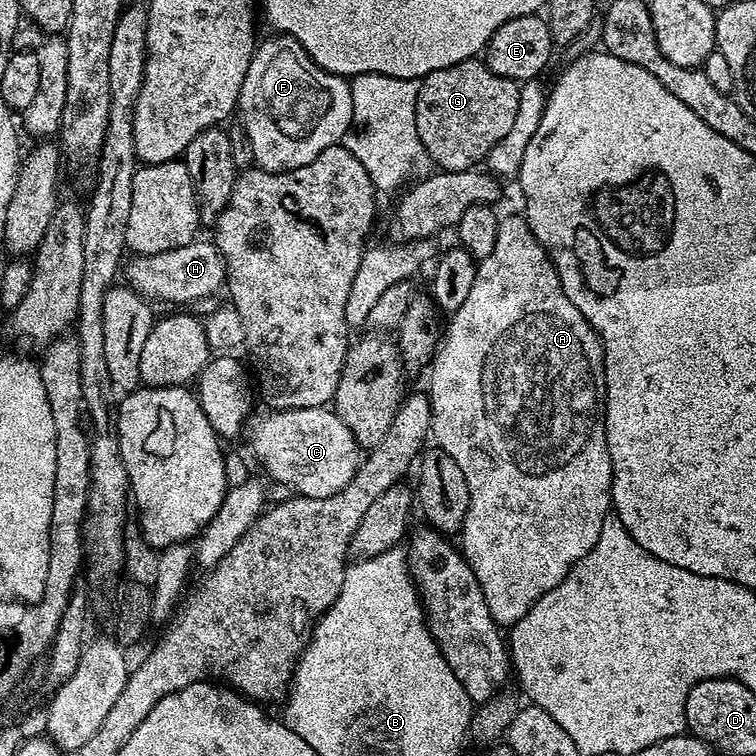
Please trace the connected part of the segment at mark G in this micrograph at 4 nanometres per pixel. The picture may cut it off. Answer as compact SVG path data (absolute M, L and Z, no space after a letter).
M480 58L463 60L423 77L418 90L416 121L418 138L422 138L429 161L445 172L483 165L495 143L515 126L520 92L517 81L494 74Z

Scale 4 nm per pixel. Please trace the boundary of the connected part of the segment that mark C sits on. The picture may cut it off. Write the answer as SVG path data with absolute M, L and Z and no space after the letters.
M331 407L263 411L257 411L251 417L246 437L257 462L273 476L276 484L286 484L293 493L306 498L330 498L330 494L338 494L338 490L342 490L355 478L362 463L362 449L350 426L346 426L346 422L342 422L342 418L338 418Z

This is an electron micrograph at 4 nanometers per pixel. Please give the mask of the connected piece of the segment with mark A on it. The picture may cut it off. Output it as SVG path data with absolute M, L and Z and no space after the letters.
M520 214L508 217L505 215L501 219L498 226L498 238L494 241L494 250L490 250L490 254L486 254L486 258L477 263L476 273L474 274L474 286L470 289L470 295L466 297L466 302L462 302L462 306L458 306L456 312L451 313L449 320L452 321L449 322L448 329L444 332L444 341L441 342L440 348L438 344L430 360L430 363L432 363L432 381L429 382L428 388L426 387L426 395L432 401L432 430L430 436L434 441L435 447L441 448L446 454L450 454L450 458L454 458L454 462L458 462L458 467L462 469L462 474L466 474L466 486L470 486L470 510L466 510L466 522L458 533L458 544L464 553L464 559L468 561L468 564L474 570L474 578L478 578L478 586L482 586L484 597L486 598L486 606L490 606L490 614L494 618L494 622L501 626L511 626L518 623L526 615L530 610L530 606L534 606L534 602L538 598L542 598L542 594L554 590L554 586L558 586L558 582L562 582L562 578L566 578L566 574L574 564L577 564L582 558L586 558L586 554L590 554L590 550L594 550L594 546L598 542L598 534L604 525L604 519L613 511L612 463L610 462L610 450L606 446L606 426L604 425L604 399L606 398L604 347L600 341L600 335L592 329L590 322L586 322L586 318L578 310L578 306L574 306L574 302L570 302L570 298L566 298L566 294L562 290L562 282L558 278L556 268L552 264L552 259L548 257L547 250L540 245L538 238L534 238L528 221Z

